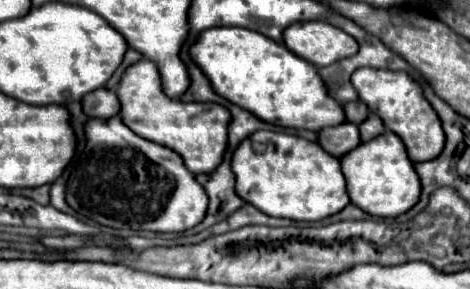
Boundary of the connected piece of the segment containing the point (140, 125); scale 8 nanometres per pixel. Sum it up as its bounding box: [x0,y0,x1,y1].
[118,58,230,174]

